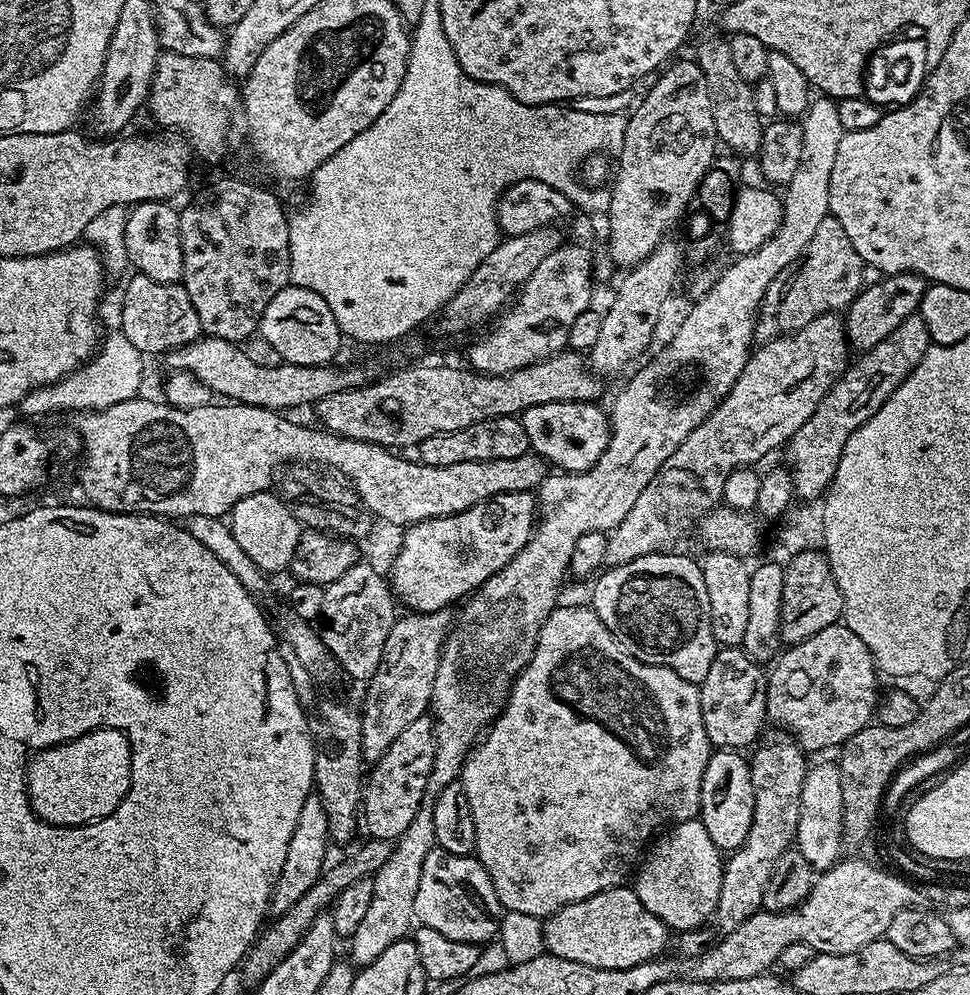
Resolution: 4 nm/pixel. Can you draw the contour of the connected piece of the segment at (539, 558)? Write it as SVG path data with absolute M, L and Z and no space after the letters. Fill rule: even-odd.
M832 98L813 99L811 103L809 103L807 112L805 112L802 117L802 162L798 162L798 170L794 173L794 178L790 178L790 182L783 189L782 199L784 202L784 213L782 214L782 222L778 226L778 230L761 248L745 256L736 256L735 259L733 259L733 264L730 265L724 273L721 271L719 275L717 275L716 280L712 283L711 287L708 288L708 291L697 299L700 301L685 314L684 321L677 326L676 333L672 336L672 341L665 346L664 353L660 356L660 364L646 365L645 368L617 394L616 401L613 402L612 408L610 407L612 437L606 446L606 454L602 454L602 458L598 458L598 462L594 462L594 466L585 472L562 472L556 470L545 476L538 489L538 523L536 531L533 532L530 538L530 542L526 542L526 546L522 546L522 550L518 550L518 554L514 554L512 561L502 570L498 570L498 574L491 576L487 582L476 589L471 599L463 605L465 608L461 610L460 616L458 612L458 619L451 625L448 639L444 641L444 647L440 650L440 665L438 666L438 674L434 678L434 694L432 695L432 703L430 705L430 715L436 726L436 753L434 754L434 766L430 770L430 778L428 779L429 797L434 798L439 792L444 790L446 786L450 786L459 781L460 771L464 769L464 764L467 762L468 756L473 752L473 749L476 748L481 737L485 735L489 725L504 711L504 705L508 703L508 695L512 690L513 681L516 680L520 672L523 671L525 666L530 662L530 658L536 649L538 634L542 630L542 626L546 622L548 615L558 606L559 600L556 599L560 596L560 587L564 584L564 575L566 577L569 575L570 554L574 554L574 545L577 544L578 538L582 538L582 534L590 534L591 532L611 533L612 529L618 526L618 522L622 522L622 518L626 518L626 514L630 514L634 502L638 502L638 494L642 494L642 490L646 490L650 478L654 478L654 474L658 474L662 462L666 462L666 458L670 458L670 454L674 454L674 450L678 450L678 446L682 446L682 442L686 442L688 435L712 413L713 407L719 404L725 394L731 390L734 386L734 382L738 378L738 374L742 374L742 366L746 366L749 356L751 356L754 351L756 314L760 311L760 305L764 303L764 295L770 286L770 282L774 282L774 278L778 278L778 274L782 274L782 270L786 270L786 266L790 266L790 262L794 262L802 254L802 250L806 250L806 242L810 242L810 238L814 238L814 230L818 230L818 225L822 223L822 218L826 218L830 215L828 211L828 203L830 202L830 173L834 171L834 157L838 155L838 142L842 142L844 134L845 131L842 126L842 121L838 118L836 100ZM687 364L693 364L694 367L701 368L701 370L704 371L704 385L689 398L688 404L684 400L680 400L675 404L674 401L667 400L664 396L659 396L659 394L656 393L656 383L658 383L659 380L666 379L671 372L676 372L679 368L686 367Z

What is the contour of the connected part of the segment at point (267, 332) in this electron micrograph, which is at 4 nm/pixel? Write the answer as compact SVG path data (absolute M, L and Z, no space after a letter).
M289 286L278 290L270 298L270 306L260 319L258 336L261 336L285 364L297 364L307 368L328 366L340 352L342 333L334 318L334 310L314 290Z

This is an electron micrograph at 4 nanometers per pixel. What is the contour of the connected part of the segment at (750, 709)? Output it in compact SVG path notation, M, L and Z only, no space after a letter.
M721 647L717 651L714 666L710 666L706 678L699 685L700 701L702 702L702 722L706 726L708 741L712 744L713 749L748 750L761 739L761 737L759 738L760 731L763 730L764 724L766 725L768 714L768 677L765 669L760 668L763 667L751 656L746 655L743 647Z

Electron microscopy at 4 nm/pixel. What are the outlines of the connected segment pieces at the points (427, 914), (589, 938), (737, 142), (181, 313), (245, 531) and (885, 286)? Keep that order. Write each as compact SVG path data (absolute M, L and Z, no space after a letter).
M439 846L426 854L418 894L414 894L414 917L423 927L438 930L438 934L446 934L446 938L454 938L454 942L484 946L487 940L497 939L501 915L494 882L490 882L490 874L486 874L475 855L455 856L443 852Z
M631 887L602 890L582 902L560 908L544 920L544 947L550 955L604 970L623 970L657 959L668 944L670 929L638 898Z
M723 35L720 36L706 37L697 46L694 59L699 64L702 74L706 74L706 90L710 90L717 137L723 143L725 140L733 148L729 148L733 153L741 157L755 157L762 146L764 124L758 110L755 109L754 88L749 81L742 78L742 74L738 74L738 69L734 66L734 58L730 55L728 40Z
M139 274L130 276L127 277L128 285L124 288L124 301L120 304L118 328L126 338L130 338L132 345L138 346L138 350L145 354L167 354L175 348L185 348L190 342L200 339L202 333L198 314L183 283L154 282L154 278Z
M269 490L250 494L250 498L239 500L230 513L230 527L234 538L238 538L238 546L242 546L242 550L250 554L250 562L254 562L266 574L280 572L283 568L285 571L291 565L302 531L300 521L294 518L287 503L274 493Z
M913 272L884 276L876 284L861 287L855 300L846 309L844 329L848 332L849 345L857 353L868 352L878 346L878 342L882 342L882 338L886 338L894 326L900 325L905 318L917 315L925 287L924 277Z

